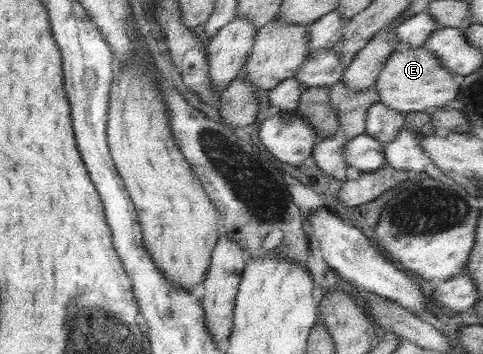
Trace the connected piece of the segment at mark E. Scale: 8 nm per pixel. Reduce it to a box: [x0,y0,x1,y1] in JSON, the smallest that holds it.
[373,48,458,113]

